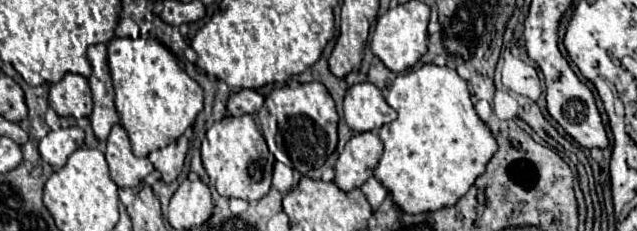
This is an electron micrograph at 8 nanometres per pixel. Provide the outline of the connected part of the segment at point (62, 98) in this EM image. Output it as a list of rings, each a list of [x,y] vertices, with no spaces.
[[[71,72],[65,74],[57,84],[51,86],[49,106],[59,116],[73,116],[73,118],[91,116],[93,100],[91,100],[87,78],[81,74],[71,74]]]

